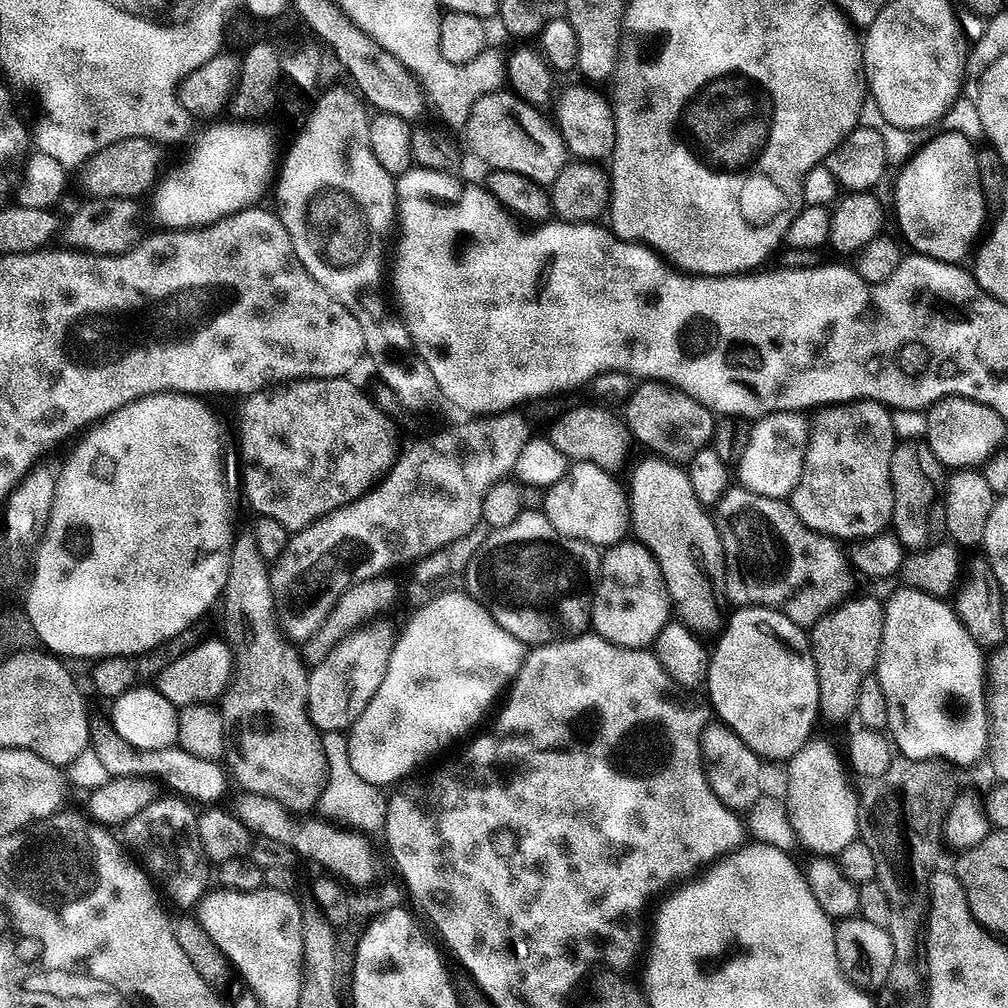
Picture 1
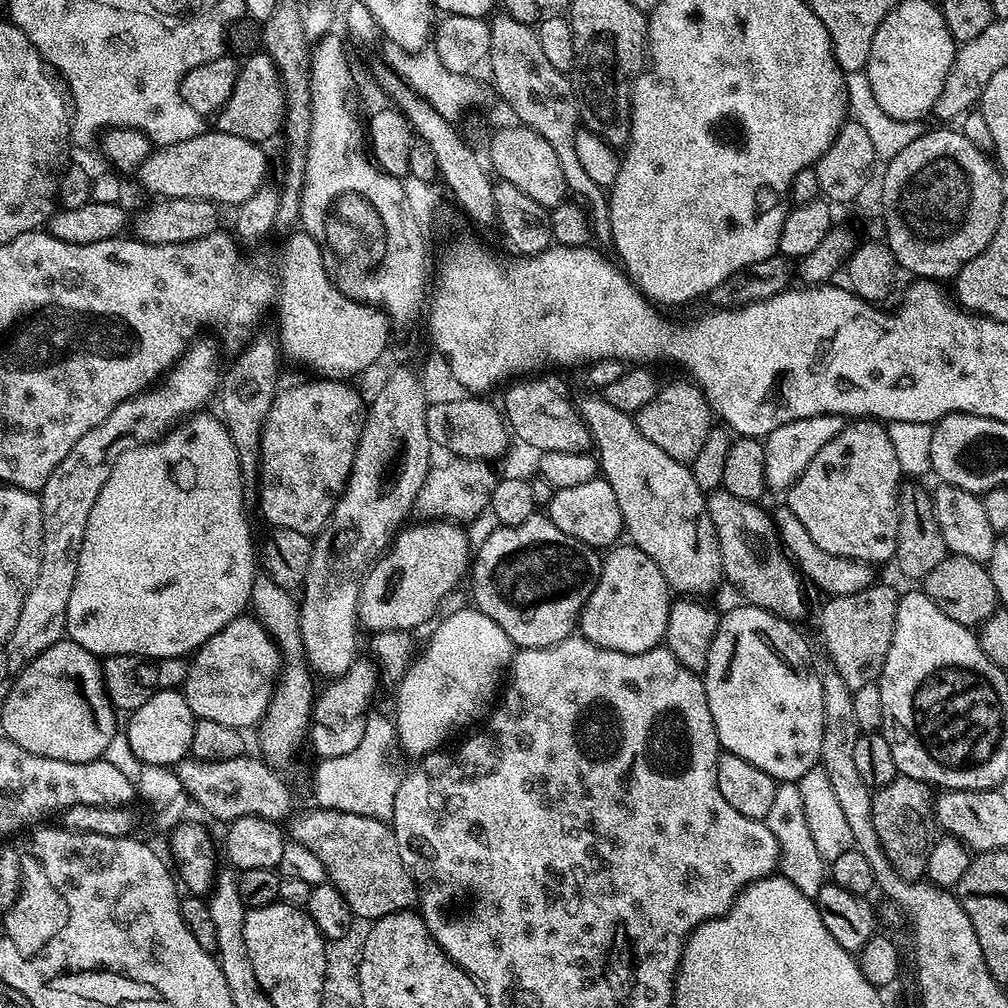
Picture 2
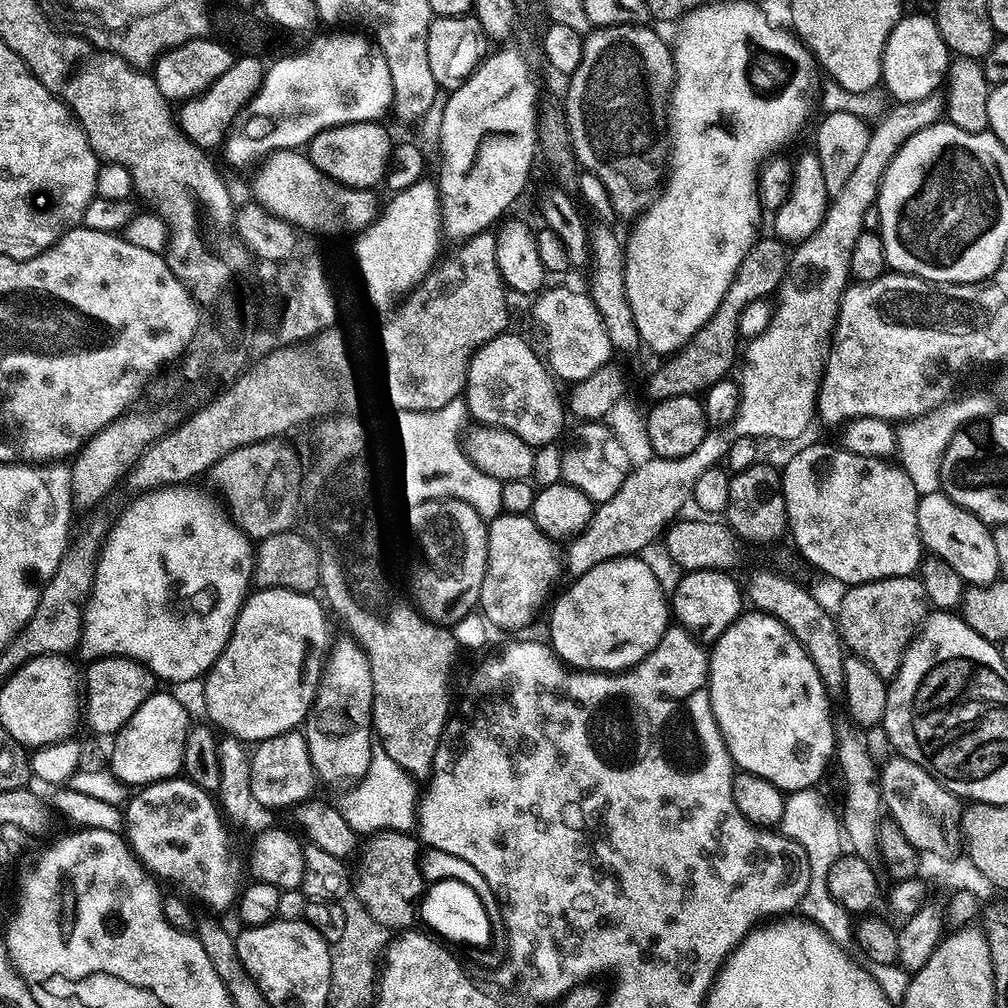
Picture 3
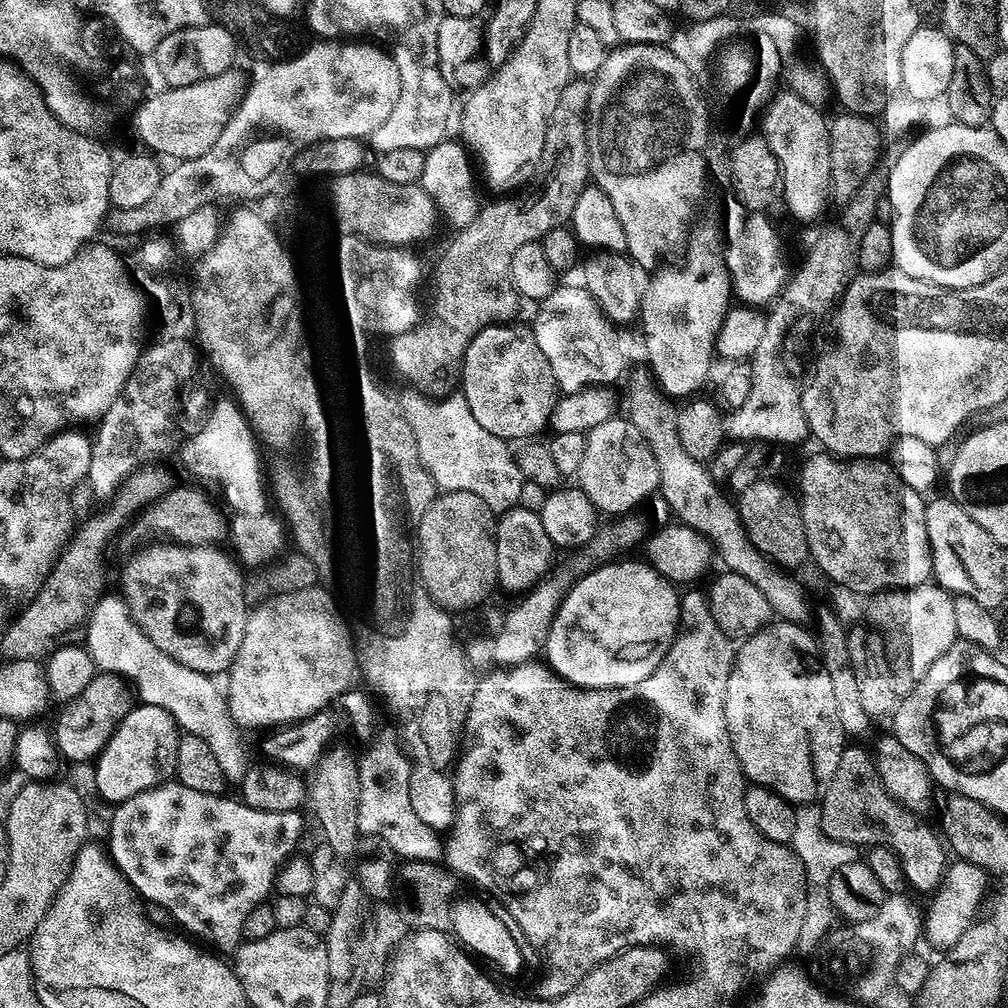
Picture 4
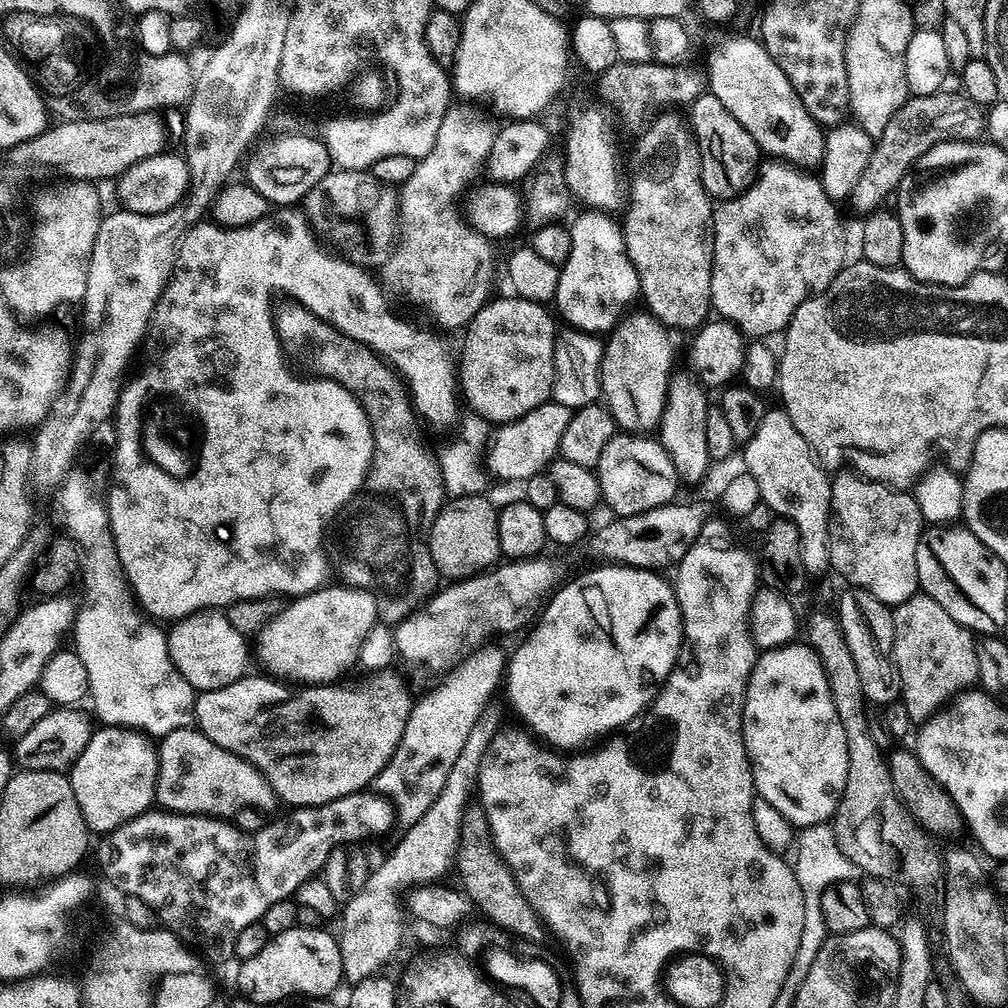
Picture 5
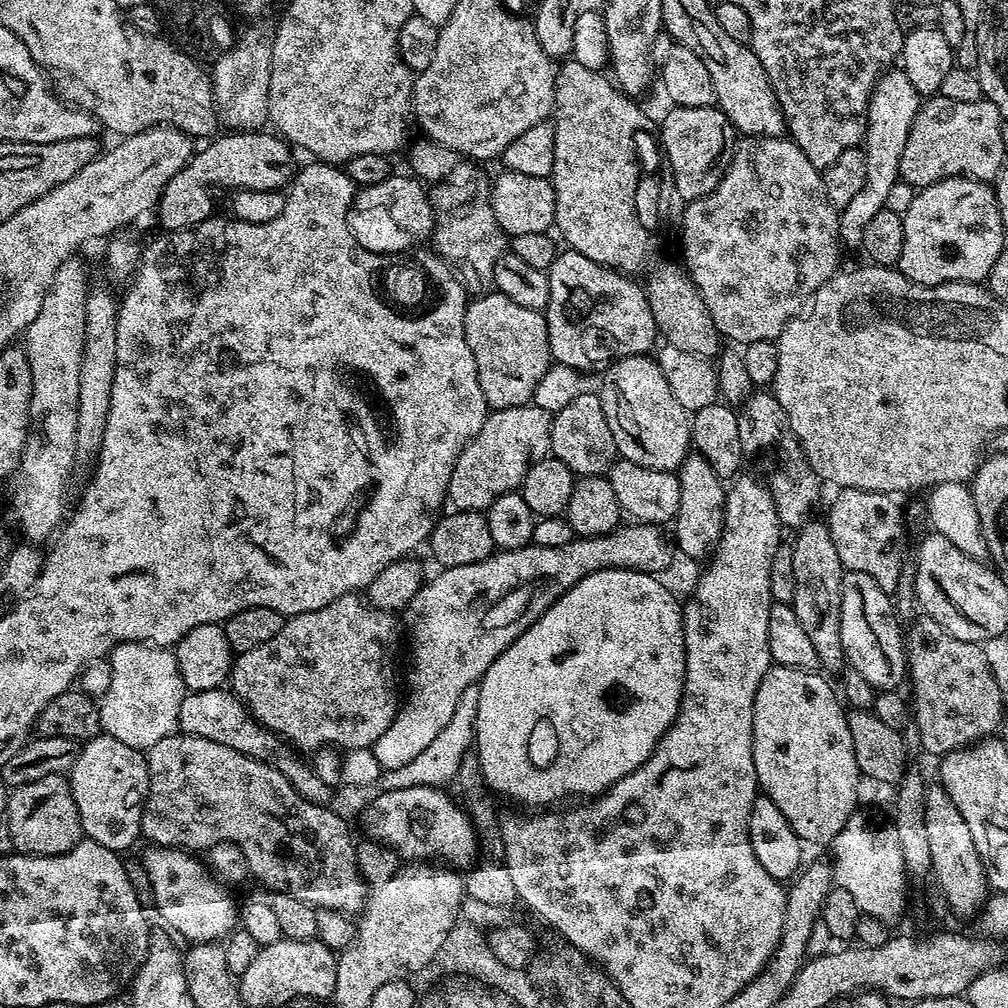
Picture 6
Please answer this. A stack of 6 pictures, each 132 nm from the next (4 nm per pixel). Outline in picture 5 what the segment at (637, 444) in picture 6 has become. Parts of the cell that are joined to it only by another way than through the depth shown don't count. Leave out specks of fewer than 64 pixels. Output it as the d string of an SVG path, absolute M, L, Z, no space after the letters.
M647 310L625 315L607 333L601 354L600 390L603 403L625 433L648 434L659 425L668 382L674 374L672 340L668 336L669 329Z

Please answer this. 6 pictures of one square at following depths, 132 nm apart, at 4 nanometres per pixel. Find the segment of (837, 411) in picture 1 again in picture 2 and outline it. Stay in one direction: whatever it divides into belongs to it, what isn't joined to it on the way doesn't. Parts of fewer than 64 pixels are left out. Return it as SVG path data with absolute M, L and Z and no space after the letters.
M860 418L849 423L838 435L830 438L818 454L814 454L810 466L806 466L799 480L787 489L786 506L798 514L798 522L806 526L806 534L810 534L813 542L822 546L826 554L838 554L842 558L879 566L883 560L891 561L896 554L901 487L902 473L887 427L879 420Z

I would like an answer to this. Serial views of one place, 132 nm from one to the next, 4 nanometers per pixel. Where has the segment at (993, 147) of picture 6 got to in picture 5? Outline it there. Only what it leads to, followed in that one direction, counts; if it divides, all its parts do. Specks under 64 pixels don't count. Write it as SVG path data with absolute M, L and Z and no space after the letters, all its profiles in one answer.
M941 90L929 96L912 96L886 122L886 128L875 139L870 161L866 164L854 190L848 199L848 206L859 217L879 211L882 202L901 187L900 179L907 177L915 169L918 158L926 154L935 144L947 140L980 140L986 128L986 116L980 105L973 103L963 91Z

